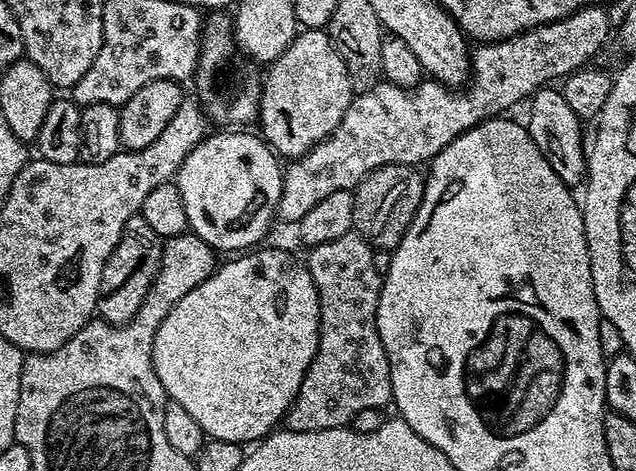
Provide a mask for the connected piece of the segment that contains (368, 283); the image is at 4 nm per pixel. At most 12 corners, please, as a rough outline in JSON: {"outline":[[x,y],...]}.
{"outline":[[356,231],[312,246],[321,334],[291,431],[393,400],[383,273]]}

